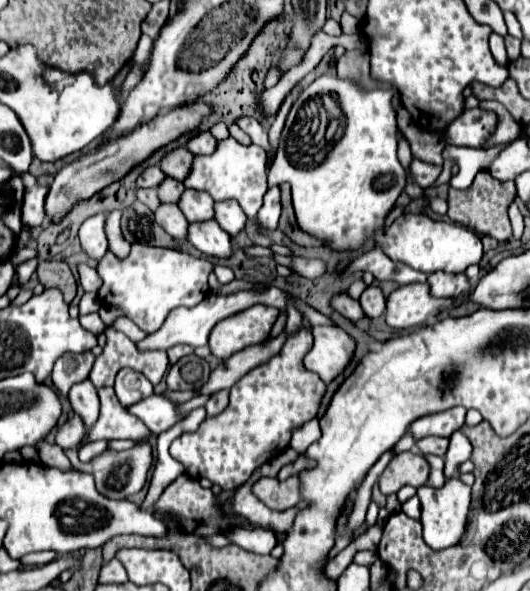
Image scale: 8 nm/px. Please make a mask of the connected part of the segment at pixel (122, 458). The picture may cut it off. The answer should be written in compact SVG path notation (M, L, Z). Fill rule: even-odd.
M142 440L138 446L134 446L130 450L124 450L124 452L106 450L104 454L96 456L94 460L90 460L88 463L80 462L78 451L75 449L64 450L64 452L68 456L73 468L92 474L94 480L96 480L96 490L102 496L112 498L112 500L124 500L124 498L140 492L144 482L146 482L150 464L152 464L152 450L150 450L150 444L146 440Z

